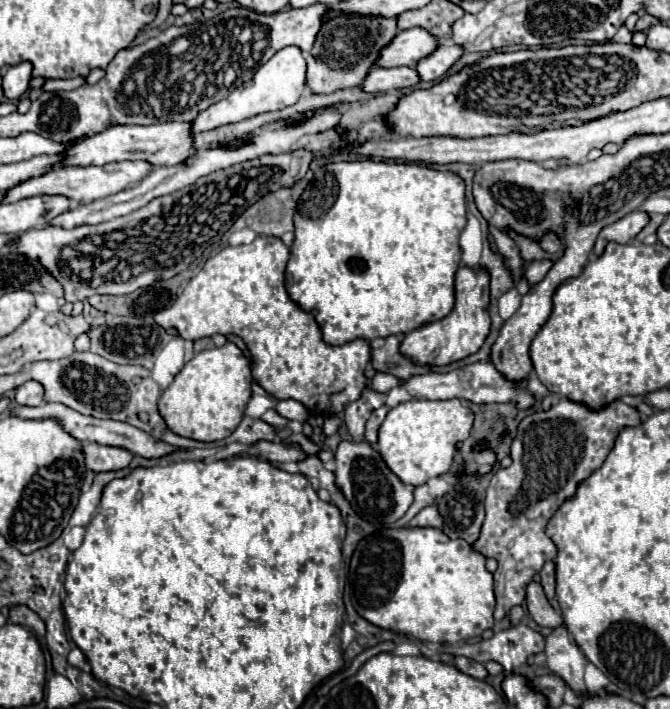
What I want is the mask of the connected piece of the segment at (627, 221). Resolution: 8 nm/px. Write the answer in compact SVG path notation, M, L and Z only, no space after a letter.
M630 212L624 218L620 218L618 222L604 226L596 238L594 254L600 256L600 252L604 252L604 244L608 244L608 242L628 244L644 228L644 224L648 224L646 212Z

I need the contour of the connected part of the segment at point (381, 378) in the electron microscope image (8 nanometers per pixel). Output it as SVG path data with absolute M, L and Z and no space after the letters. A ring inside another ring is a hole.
M378 372L372 380L370 380L370 386L378 392L390 392L392 388L400 386L400 380L392 374L386 374L386 372Z

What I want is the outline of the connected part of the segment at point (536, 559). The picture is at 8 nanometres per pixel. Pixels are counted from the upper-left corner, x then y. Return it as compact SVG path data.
M560 400L554 404L548 412L534 412L526 416L516 432L516 438L510 448L512 466L498 468L496 474L490 480L488 492L486 492L486 520L482 526L480 540L474 544L478 552L482 552L486 558L498 560L498 570L494 572L494 594L496 594L496 608L494 608L494 620L500 622L512 606L518 606L526 598L526 586L532 580L536 572L540 572L542 564L546 560L556 558L556 546L546 536L546 524L552 518L552 512L566 500L572 498L572 492L576 492L576 484L584 480L584 476L590 476L602 462L604 456L612 450L612 444L616 440L616 434L620 428L626 428L628 424L640 424L638 410L624 404L624 402L610 402L600 410L592 410L586 404L572 402L572 400Z

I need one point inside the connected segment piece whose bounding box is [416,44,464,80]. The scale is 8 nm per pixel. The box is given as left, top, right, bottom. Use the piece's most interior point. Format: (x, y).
(431, 68)

